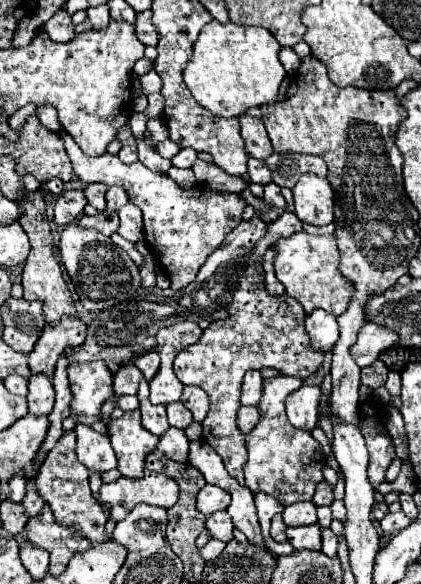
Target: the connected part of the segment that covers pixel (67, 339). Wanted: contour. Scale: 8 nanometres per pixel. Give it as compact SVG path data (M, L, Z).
M63 317L55 327L45 327L35 349L29 353L29 367L33 375L53 377L55 363L65 347L75 347L85 341L87 327L79 319Z

